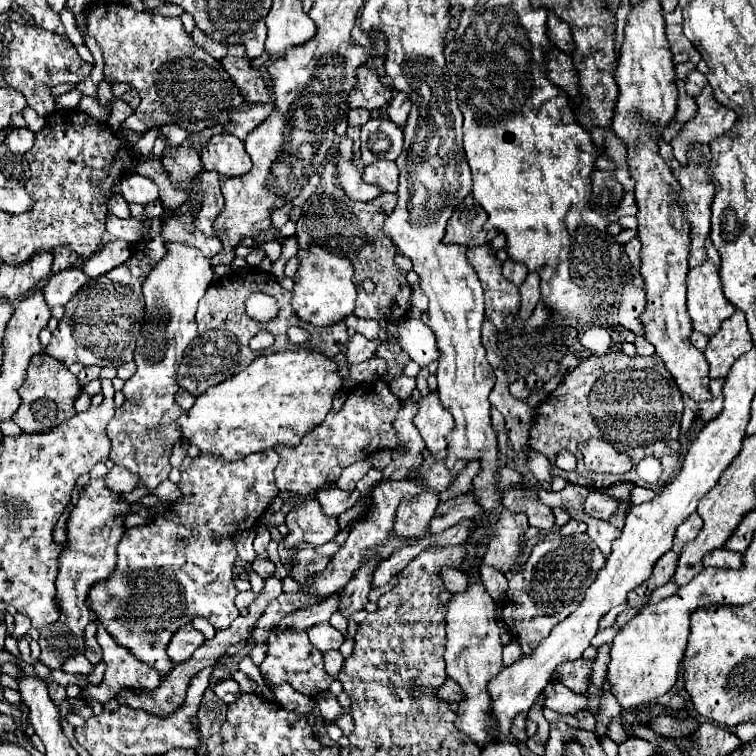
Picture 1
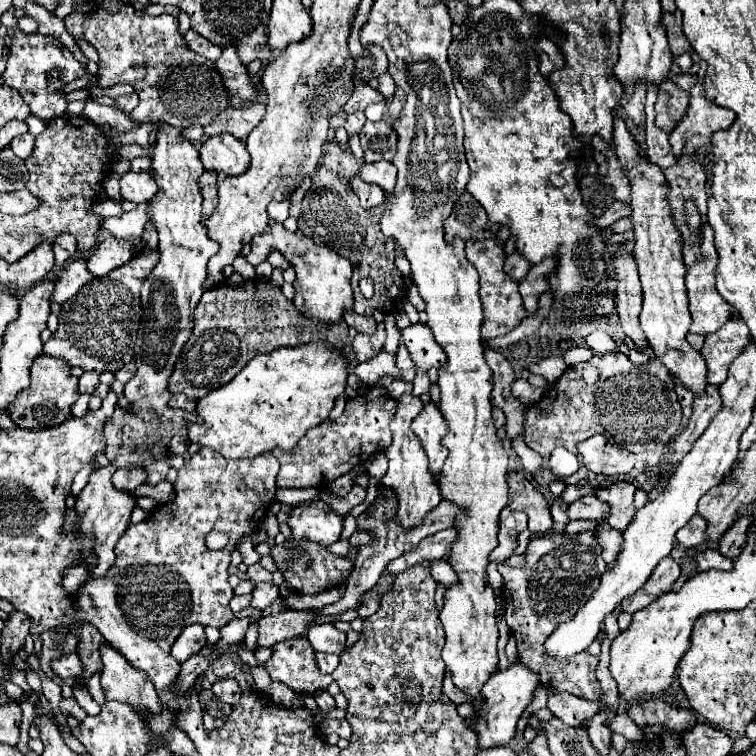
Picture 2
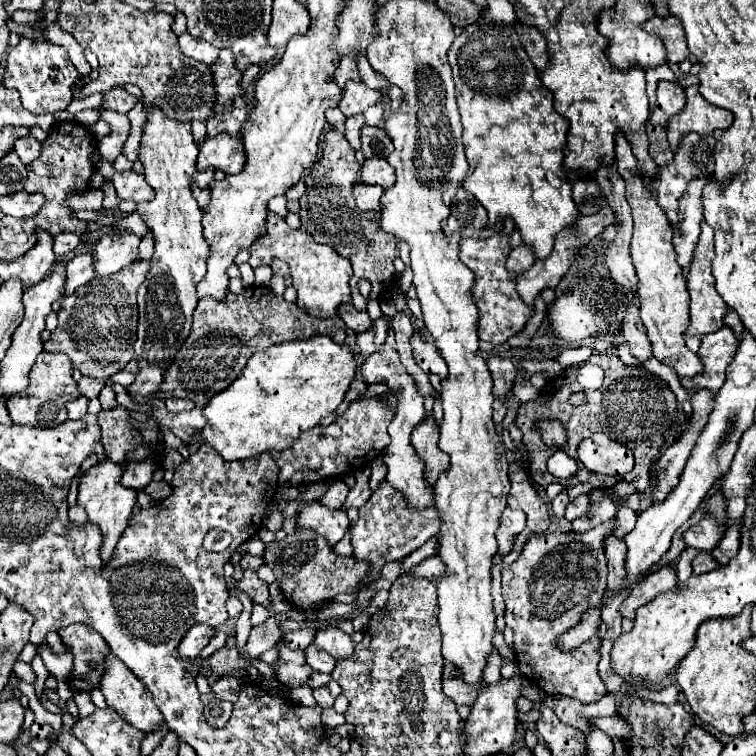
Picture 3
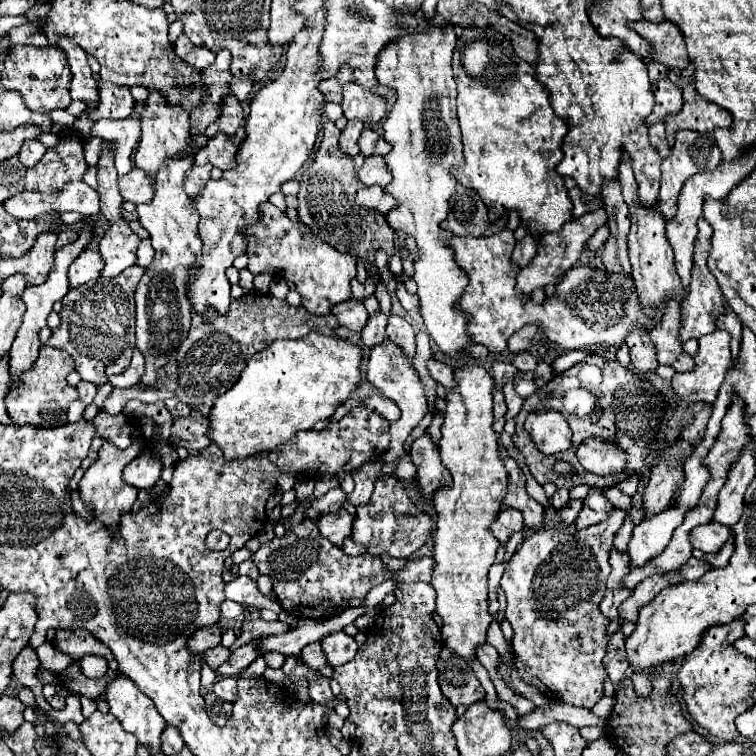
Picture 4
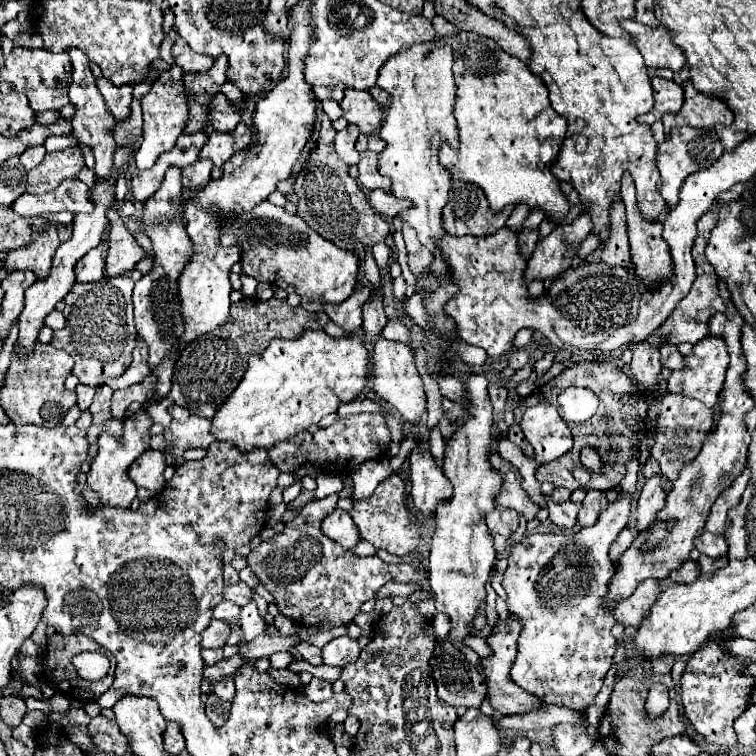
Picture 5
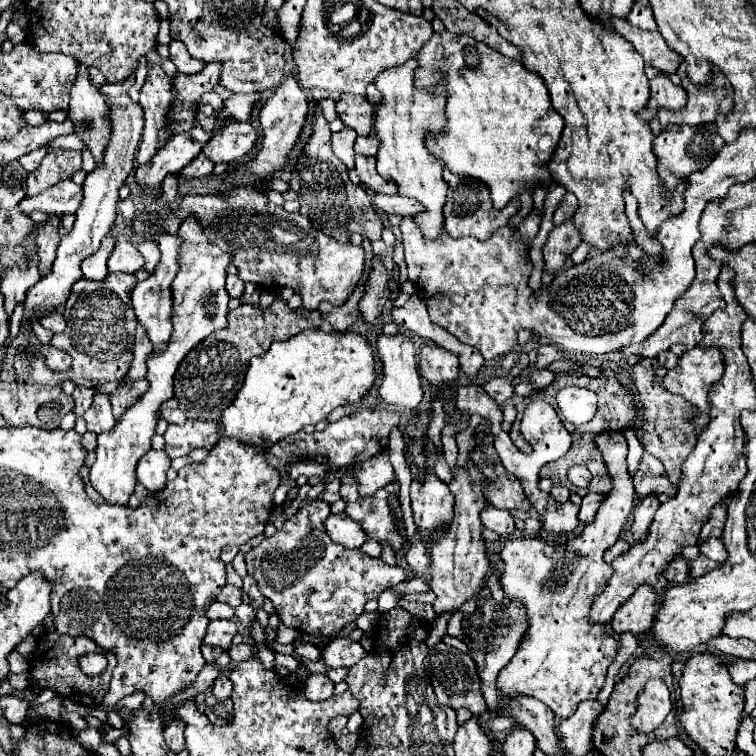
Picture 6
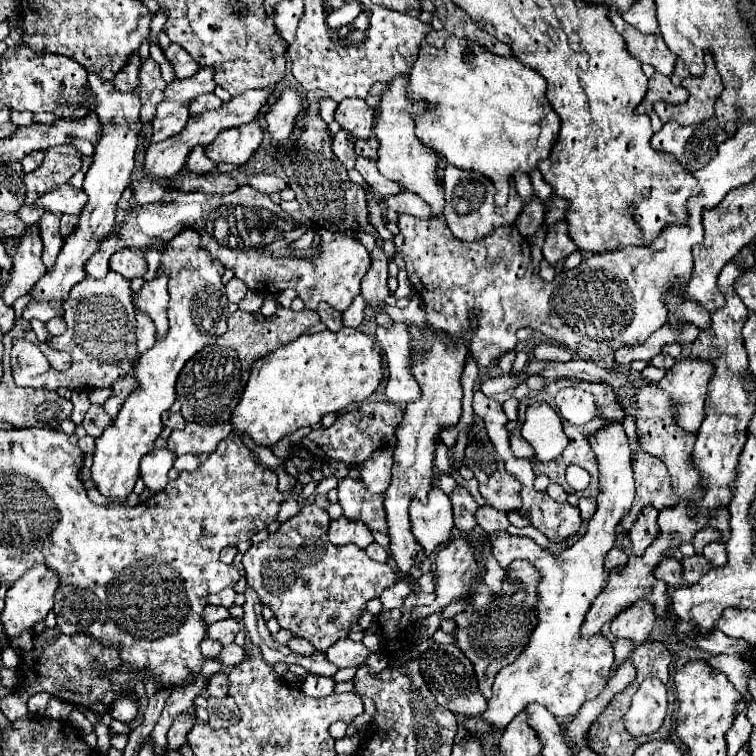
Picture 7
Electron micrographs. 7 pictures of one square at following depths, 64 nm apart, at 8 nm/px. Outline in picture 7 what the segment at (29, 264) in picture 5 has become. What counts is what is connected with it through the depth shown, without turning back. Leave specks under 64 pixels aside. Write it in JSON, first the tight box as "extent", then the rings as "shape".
{"extent":[40,210,64,268],"shape":[[[46,210],[44,216],[40,218],[40,236],[44,240],[44,266],[46,268],[52,268],[52,264],[64,244],[64,236],[60,234],[61,217],[60,213]]]}

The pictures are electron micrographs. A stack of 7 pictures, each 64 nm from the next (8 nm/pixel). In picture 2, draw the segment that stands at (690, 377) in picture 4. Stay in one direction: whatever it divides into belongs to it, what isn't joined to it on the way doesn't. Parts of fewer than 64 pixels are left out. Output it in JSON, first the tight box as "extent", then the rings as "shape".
{"extent":[700,314,750,386],"shape":[[[736,314],[720,330],[706,336],[700,354],[704,356],[708,366],[706,374],[708,384],[712,386],[724,384],[730,362],[744,350],[748,340],[750,340],[748,326]]]}

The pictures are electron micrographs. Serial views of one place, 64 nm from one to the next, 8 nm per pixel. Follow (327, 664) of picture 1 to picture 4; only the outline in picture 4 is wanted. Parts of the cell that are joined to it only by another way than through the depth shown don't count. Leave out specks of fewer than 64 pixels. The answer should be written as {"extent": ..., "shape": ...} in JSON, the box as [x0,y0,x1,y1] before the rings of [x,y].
{"extent":[300,642,326,668],"shape":[[[312,642],[312,644],[306,644],[300,652],[300,658],[310,666],[310,668],[324,668],[326,666],[326,660],[324,660],[324,652],[322,652],[322,646],[320,642]]]}

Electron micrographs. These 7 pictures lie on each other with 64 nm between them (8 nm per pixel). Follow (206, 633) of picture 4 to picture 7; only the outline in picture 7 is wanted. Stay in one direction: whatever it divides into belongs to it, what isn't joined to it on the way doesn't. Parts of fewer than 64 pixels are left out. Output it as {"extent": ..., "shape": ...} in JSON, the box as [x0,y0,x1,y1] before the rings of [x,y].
{"extent":[208,618,240,646],"shape":[[[226,618],[208,626],[208,636],[214,640],[220,640],[224,646],[232,644],[238,632],[240,632],[240,622],[234,618]]]}

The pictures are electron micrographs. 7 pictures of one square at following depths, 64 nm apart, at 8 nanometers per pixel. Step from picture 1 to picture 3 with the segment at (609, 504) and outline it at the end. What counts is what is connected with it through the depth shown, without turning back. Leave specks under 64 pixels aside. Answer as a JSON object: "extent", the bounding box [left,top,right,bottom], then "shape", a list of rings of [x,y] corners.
{"extent":[564,496,588,520],"shape":[[[578,496],[576,500],[572,500],[568,506],[566,506],[566,512],[564,512],[564,518],[566,520],[576,520],[580,514],[584,514],[588,510],[588,496]]]}

